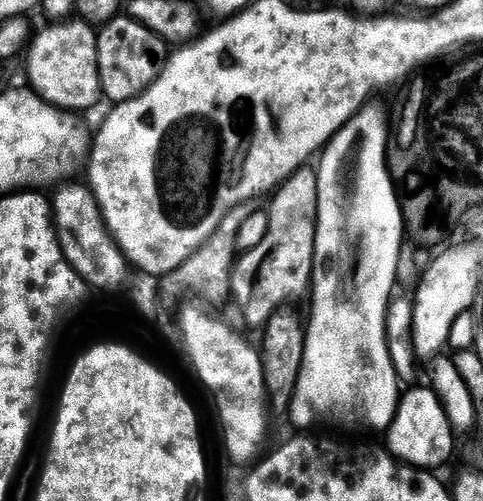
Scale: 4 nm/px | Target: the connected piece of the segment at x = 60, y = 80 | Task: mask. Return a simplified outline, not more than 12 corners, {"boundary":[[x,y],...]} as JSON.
{"boundary":[[60,20],[33,37],[31,89],[65,112],[101,101],[97,31]]}

